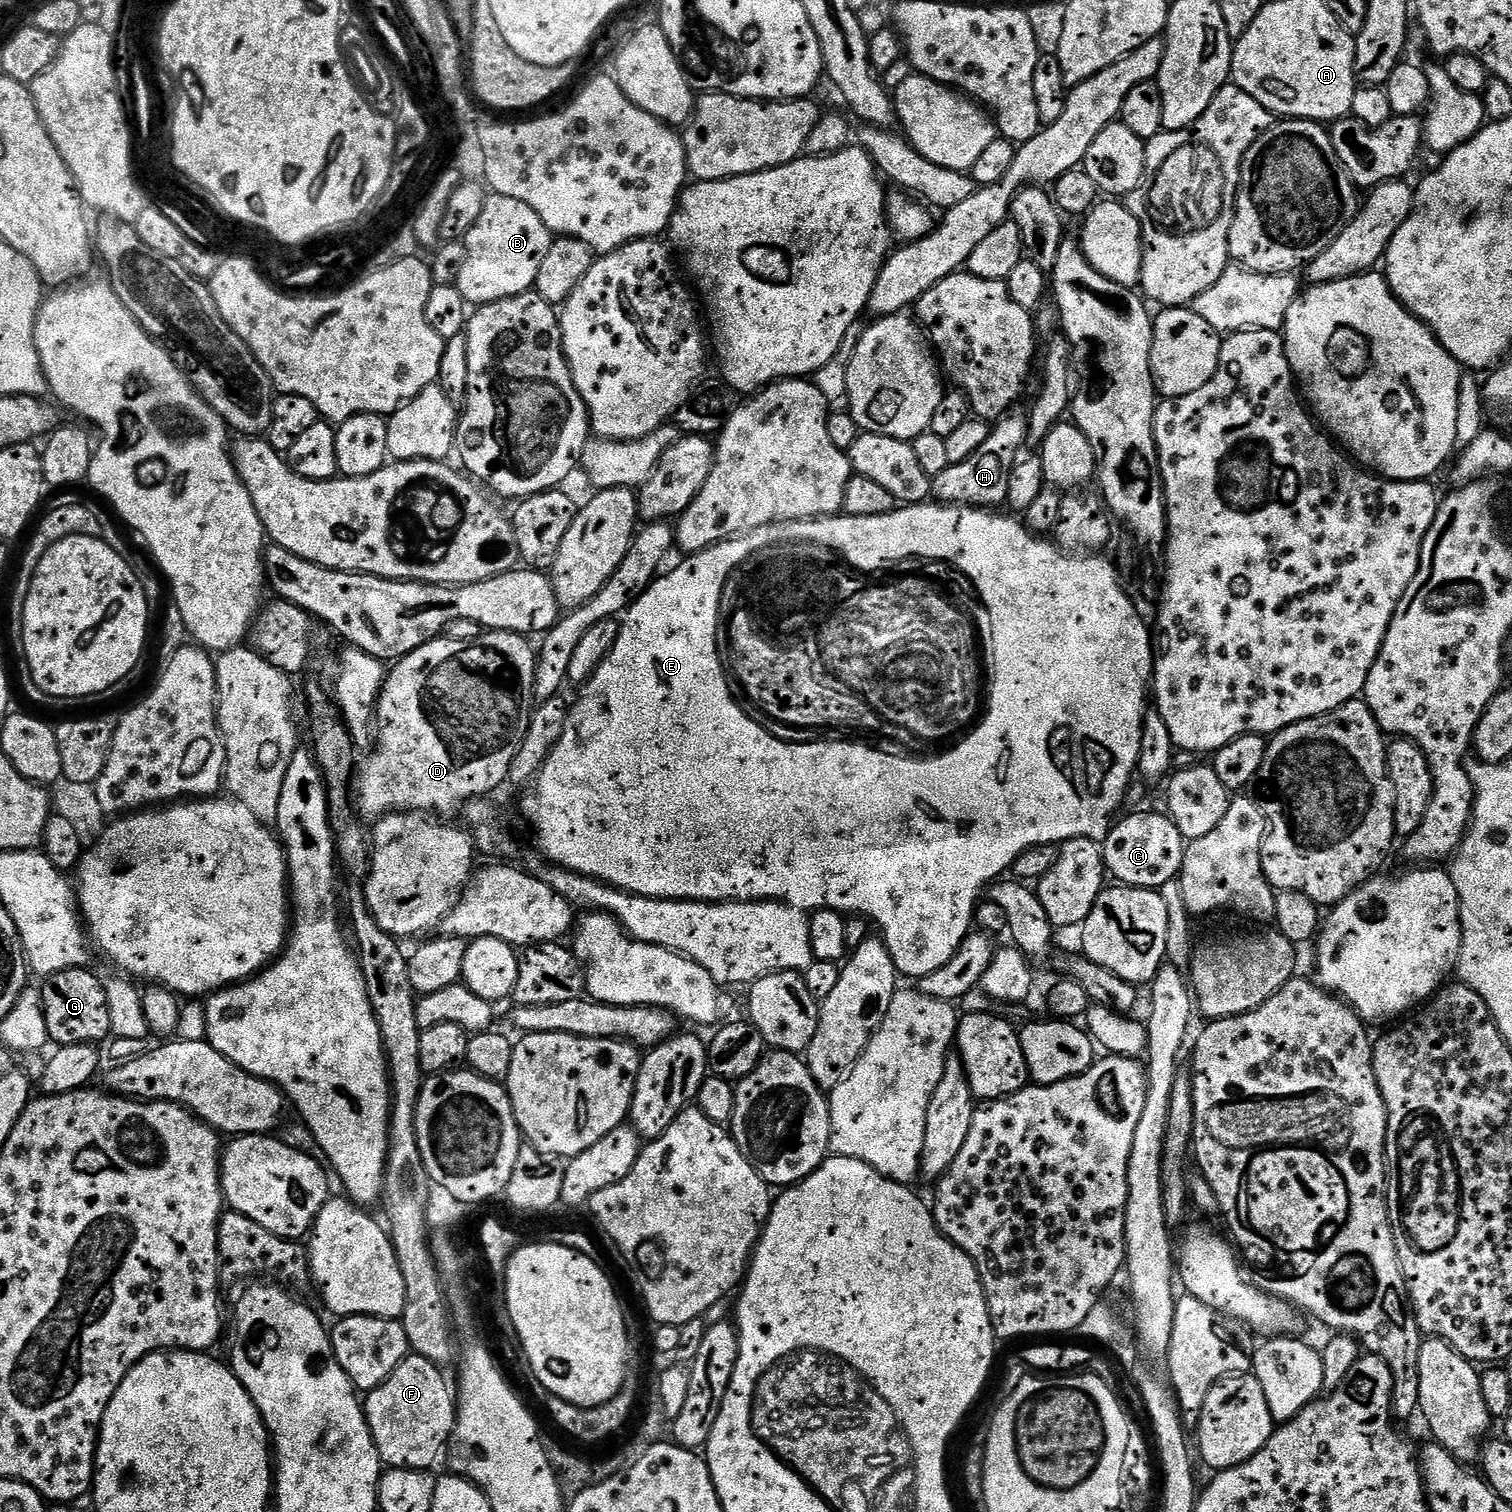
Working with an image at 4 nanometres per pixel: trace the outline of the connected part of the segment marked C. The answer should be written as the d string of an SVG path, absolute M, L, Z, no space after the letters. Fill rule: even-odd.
M1132 812L1128 817L1117 819L1113 823L1108 835L1102 841L1102 851L1104 854L1104 867L1107 875L1112 876L1113 881L1129 888L1151 888L1159 890L1166 883L1179 877L1184 861L1184 850L1186 841L1184 836L1178 830L1178 826L1172 820L1172 817L1160 812Z

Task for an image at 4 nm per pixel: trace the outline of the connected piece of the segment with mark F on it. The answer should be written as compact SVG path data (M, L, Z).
M409 1354L378 1387L363 1397L364 1417L368 1420L370 1434L374 1438L374 1446L378 1450L381 1461L388 1468L431 1469L436 1459L445 1455L448 1441L452 1438L452 1427L456 1425L456 1409L458 1407L454 1388L448 1385L444 1377L445 1369L426 1358Z

